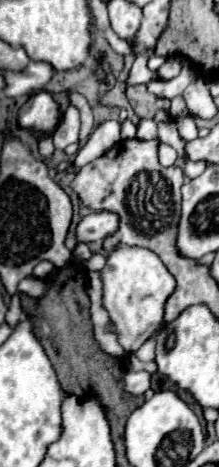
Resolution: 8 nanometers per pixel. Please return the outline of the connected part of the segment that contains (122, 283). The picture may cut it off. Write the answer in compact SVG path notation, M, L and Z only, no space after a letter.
M116 246L108 258L106 258L106 266L102 268L102 306L106 308L110 322L114 324L114 334L118 336L118 342L124 350L134 352L138 350L146 340L150 340L156 332L160 332L160 328L164 326L164 304L170 298L170 294L176 288L176 280L174 276L168 272L168 268L162 264L162 260L146 250L146 248L138 248L138 246Z

